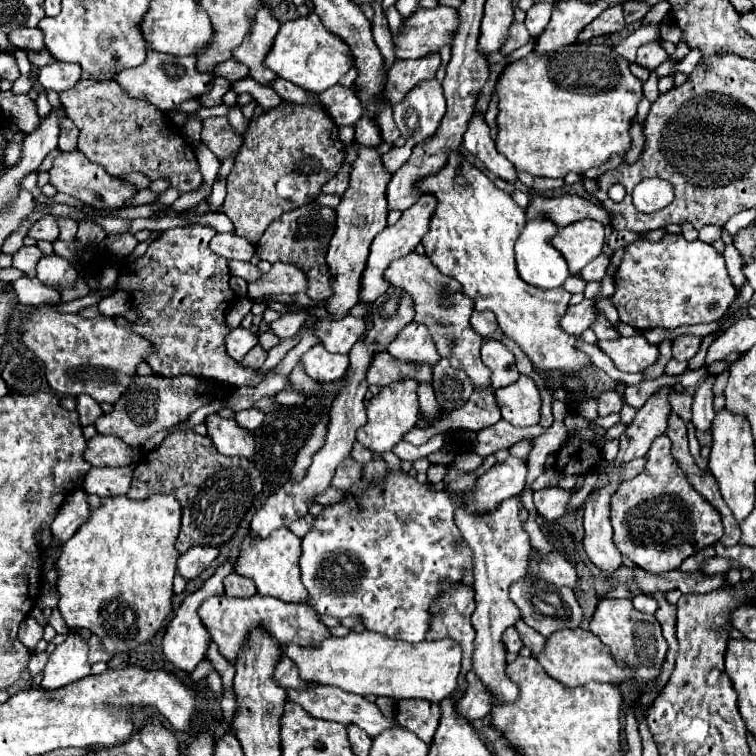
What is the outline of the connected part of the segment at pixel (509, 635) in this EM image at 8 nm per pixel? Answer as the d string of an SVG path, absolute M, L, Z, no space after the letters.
M515 627L505 629L505 633L503 633L503 645L505 645L507 653L519 653L523 643L519 641L519 633L515 631Z

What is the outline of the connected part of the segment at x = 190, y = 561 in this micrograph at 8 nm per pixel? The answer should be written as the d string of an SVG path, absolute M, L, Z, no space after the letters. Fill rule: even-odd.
M195 547L195 549L189 549L187 553L183 553L179 557L177 571L185 579L195 579L217 559L217 555L219 555L217 547Z

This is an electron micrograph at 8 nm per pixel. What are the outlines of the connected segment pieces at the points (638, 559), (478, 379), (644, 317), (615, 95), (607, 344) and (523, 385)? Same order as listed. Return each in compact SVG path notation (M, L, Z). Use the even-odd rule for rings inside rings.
M659 435L651 445L643 473L617 487L609 511L617 549L623 557L633 559L641 569L655 575L679 569L687 557L715 545L723 537L719 511L687 481L683 469L671 455L671 441L667 435Z
M409 253L407 257L393 261L387 267L385 277L391 285L411 293L413 303L415 303L415 321L427 325L427 329L435 341L437 353L441 357L447 357L455 369L463 369L471 377L471 381L477 389L489 389L489 373L491 371L483 365L483 361L479 357L483 337L479 333L475 333L469 323L469 317L473 313L473 301L461 291L459 281L439 273L439 269L435 265L431 265L431 261L427 261L427 255L417 255L417 253Z
M663 235L657 243L637 239L625 245L625 253L613 279L615 293L611 303L615 305L619 319L639 331L719 321L737 297L737 289L727 275L723 255L709 243L699 239L687 241L683 235Z
M573 43L557 49L553 55L529 53L527 57L509 63L497 85L497 139L495 147L505 155L517 171L527 171L535 177L565 177L567 173L585 173L591 167L603 165L615 153L627 153L631 147L629 127L637 113L637 103L643 97L641 81L631 75L627 61L619 61L611 47Z
M641 333L633 337L619 337L613 341L597 341L597 345L623 373L639 373L653 365L659 357L659 349L651 345Z
M521 375L513 385L495 391L501 417L517 427L529 427L539 423L541 397L531 377Z

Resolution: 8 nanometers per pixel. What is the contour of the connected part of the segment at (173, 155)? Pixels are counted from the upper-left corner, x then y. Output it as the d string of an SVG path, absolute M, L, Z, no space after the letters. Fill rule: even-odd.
M81 79L73 89L61 91L59 101L67 117L79 127L77 151L89 161L103 165L107 173L121 177L139 171L149 179L167 177L171 187L177 187L181 193L201 187L195 151L183 141L183 135L167 123L167 113L155 109L155 105L147 105L147 101L131 101L113 79Z

